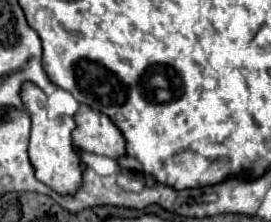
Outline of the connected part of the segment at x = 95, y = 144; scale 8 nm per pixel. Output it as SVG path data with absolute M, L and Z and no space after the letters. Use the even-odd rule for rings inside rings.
M81 104L73 120L77 126L71 136L77 148L83 148L99 156L111 156L111 158L119 158L125 154L123 134L109 120L107 114L95 112L87 104Z

